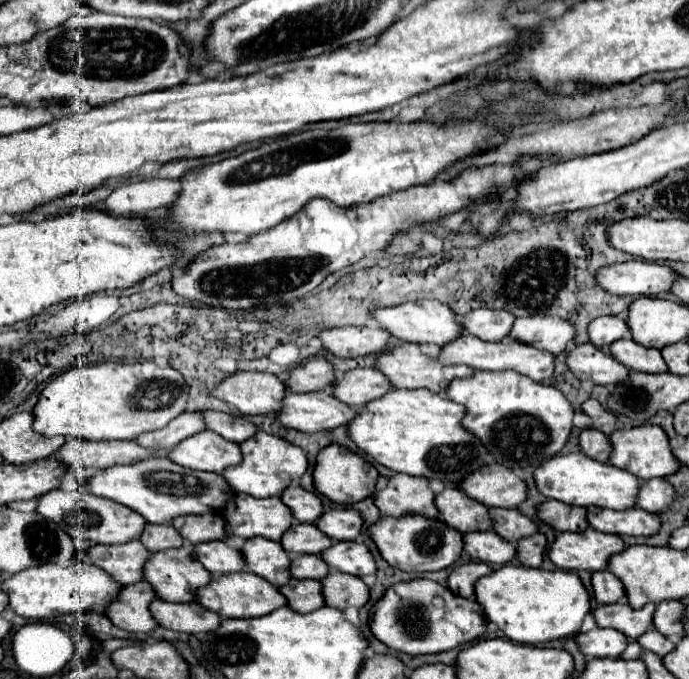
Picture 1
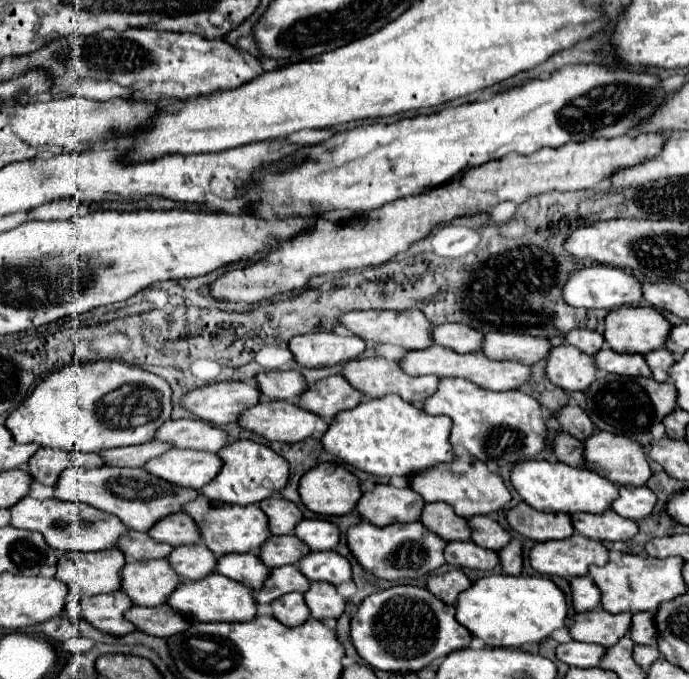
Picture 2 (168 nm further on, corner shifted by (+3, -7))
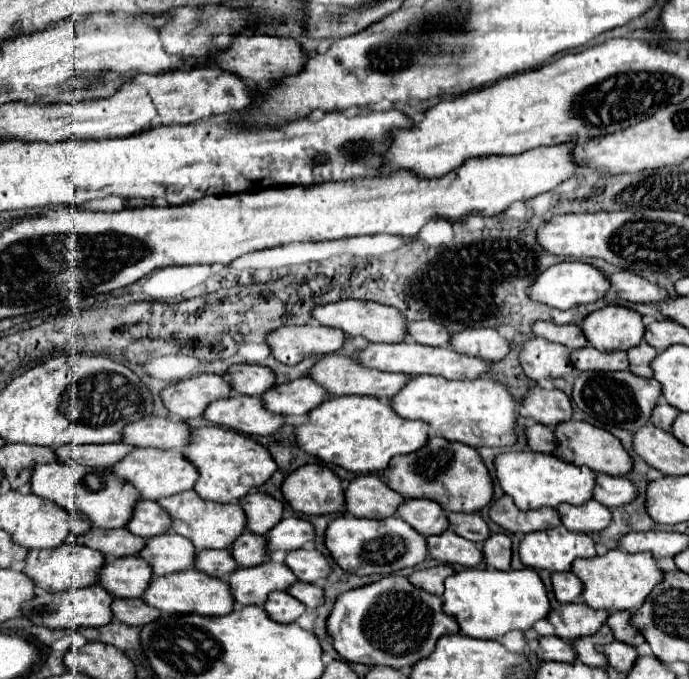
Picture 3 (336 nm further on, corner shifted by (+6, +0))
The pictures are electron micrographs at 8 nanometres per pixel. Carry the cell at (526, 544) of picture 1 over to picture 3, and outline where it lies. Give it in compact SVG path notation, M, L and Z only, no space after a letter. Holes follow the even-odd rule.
M496 533L490 535L488 541L484 541L482 545L482 553L484 553L484 561L500 571L508 571L510 569L510 557L512 557L512 543L504 533Z

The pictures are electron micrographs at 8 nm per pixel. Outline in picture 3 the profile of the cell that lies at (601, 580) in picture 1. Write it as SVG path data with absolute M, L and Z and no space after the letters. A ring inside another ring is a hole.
M572 571L554 573L552 575L552 589L554 589L554 597L560 603L574 603L580 597L582 583L578 581L578 577L572 575Z

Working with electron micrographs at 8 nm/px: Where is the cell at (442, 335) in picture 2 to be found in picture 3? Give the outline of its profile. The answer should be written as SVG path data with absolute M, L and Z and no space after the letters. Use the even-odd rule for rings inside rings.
M412 321L406 325L406 333L412 341L428 347L448 347L448 341L440 339L450 339L450 333L434 321Z

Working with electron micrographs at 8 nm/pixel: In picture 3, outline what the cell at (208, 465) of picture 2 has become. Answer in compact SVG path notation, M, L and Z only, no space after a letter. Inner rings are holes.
M132 449L132 453L128 453L124 457L124 461L112 465L112 473L116 473L116 477L120 477L122 481L128 481L130 485L136 487L136 491L140 493L142 499L150 499L150 501L158 501L160 497L170 497L182 491L188 491L194 487L196 479L198 479L198 471L194 465L190 465L190 461L184 459L182 453L178 451L160 451L160 449Z

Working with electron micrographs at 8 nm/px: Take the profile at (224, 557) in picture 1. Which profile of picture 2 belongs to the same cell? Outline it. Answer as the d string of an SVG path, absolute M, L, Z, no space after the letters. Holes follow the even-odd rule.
M201 542L173 548L167 560L175 568L175 572L183 576L185 580L201 580L213 574L215 564L217 564L217 556Z

